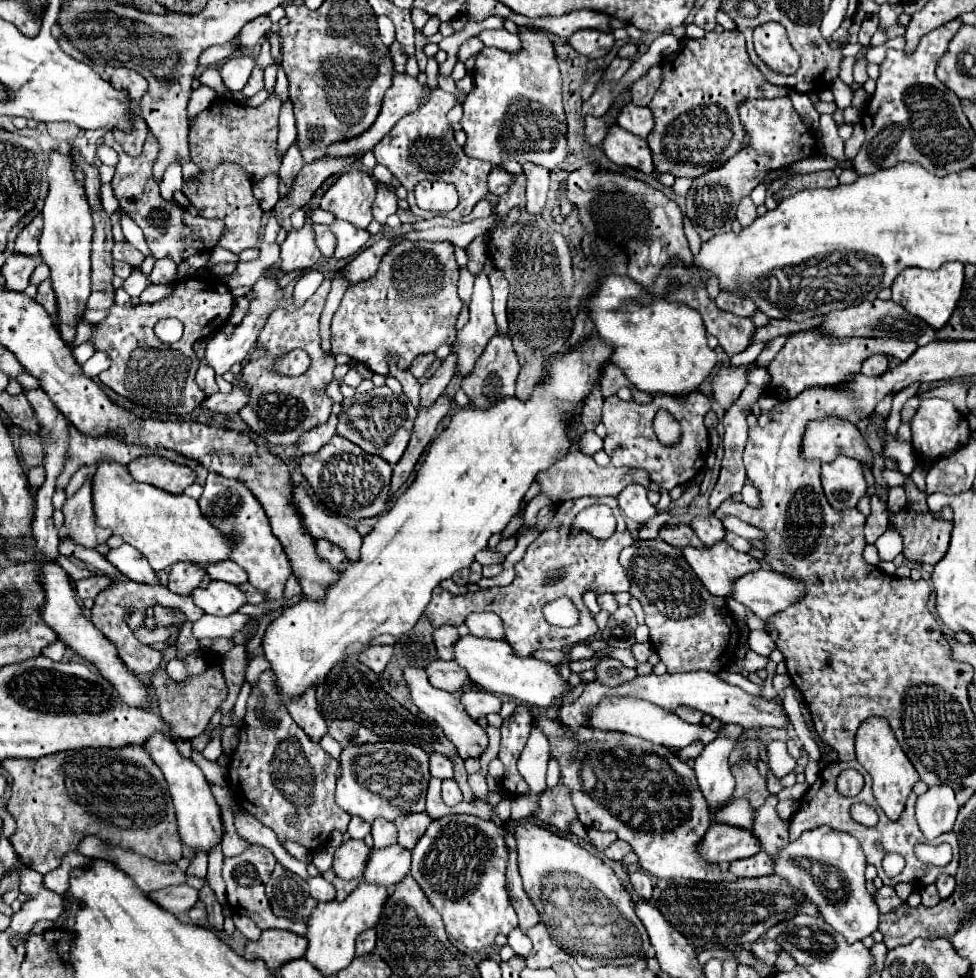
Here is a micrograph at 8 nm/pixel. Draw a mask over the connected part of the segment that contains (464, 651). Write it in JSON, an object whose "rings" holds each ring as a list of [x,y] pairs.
{"rings":[[[463,636],[455,644],[455,662],[463,666],[469,676],[487,692],[509,696],[533,708],[553,708],[561,706],[571,694],[573,686],[559,674],[557,666],[537,660],[533,656],[521,658],[505,640],[485,640],[477,636]]]}

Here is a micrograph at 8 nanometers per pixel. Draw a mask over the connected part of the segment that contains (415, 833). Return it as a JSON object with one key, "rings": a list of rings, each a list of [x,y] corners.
{"rings":[[[425,812],[397,818],[395,826],[399,830],[399,842],[401,842],[401,846],[407,848],[407,850],[413,850],[415,844],[419,842],[419,838],[425,834],[425,830],[427,830],[429,824],[431,824],[431,820],[429,820],[429,816],[425,816]]]}

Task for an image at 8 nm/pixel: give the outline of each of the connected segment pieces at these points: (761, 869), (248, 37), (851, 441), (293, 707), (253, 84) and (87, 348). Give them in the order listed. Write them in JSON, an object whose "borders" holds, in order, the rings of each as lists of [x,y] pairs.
{"borders":[[[[759,852],[755,856],[751,856],[751,858],[743,858],[743,860],[731,862],[729,872],[733,872],[739,878],[769,876],[769,874],[773,874],[773,860],[765,852]]],[[[267,14],[257,16],[255,20],[251,20],[251,22],[247,22],[247,24],[243,26],[241,34],[239,34],[235,40],[239,40],[241,46],[245,46],[245,48],[255,46],[255,44],[271,30],[271,26],[273,26],[273,22],[271,22],[271,18],[269,18]]],[[[825,416],[825,420],[811,420],[807,424],[801,454],[807,460],[821,462],[833,462],[839,454],[845,454],[873,468],[873,452],[863,434],[855,424],[837,416]]],[[[315,688],[305,692],[297,704],[289,704],[289,714],[293,720],[311,736],[313,742],[319,742],[327,734],[327,724],[323,716],[317,712],[317,700],[315,700]]],[[[255,66],[255,70],[253,70],[247,86],[241,90],[241,94],[243,94],[245,98],[251,98],[251,96],[255,96],[261,88],[263,88],[263,70],[261,70],[259,66]]],[[[84,342],[72,349],[76,362],[80,365],[84,364],[94,354],[94,348],[89,342]]]]}

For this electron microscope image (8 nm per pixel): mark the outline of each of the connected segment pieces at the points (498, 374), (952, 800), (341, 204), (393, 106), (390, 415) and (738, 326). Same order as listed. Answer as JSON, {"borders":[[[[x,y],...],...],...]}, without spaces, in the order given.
{"borders":[[[[495,336],[483,356],[477,360],[475,370],[461,382],[461,388],[465,390],[465,394],[471,398],[471,404],[475,408],[489,408],[493,406],[497,400],[501,400],[503,396],[513,396],[515,394],[515,380],[519,374],[519,360],[517,354],[513,350],[513,344],[509,340],[509,336]]],[[[937,786],[929,788],[917,798],[917,822],[927,840],[937,838],[943,832],[949,832],[955,824],[959,804],[953,788]]],[[[359,170],[345,172],[323,194],[321,208],[331,212],[337,220],[351,222],[357,228],[367,228],[373,220],[371,204],[375,200],[375,180]]],[[[395,74],[393,84],[389,92],[383,98],[383,110],[379,112],[375,124],[361,136],[353,140],[345,140],[339,144],[329,146],[329,156],[353,156],[353,154],[365,154],[371,150],[405,114],[411,114],[419,108],[421,98],[425,96],[423,86],[417,82],[417,78],[407,74]]],[[[353,396],[341,400],[341,414],[337,416],[337,434],[357,444],[367,454],[377,454],[389,464],[397,464],[407,448],[407,442],[411,438],[413,422],[417,418],[417,408],[403,396],[395,400],[385,398],[369,398],[369,396]]],[[[705,286],[673,288],[669,292],[669,300],[677,300],[677,302],[683,302],[683,304],[695,308],[701,314],[707,332],[719,340],[719,344],[727,352],[727,356],[739,354],[751,344],[751,338],[755,332],[753,320],[751,318],[739,318],[731,312],[719,310],[715,306],[715,302],[709,300]]]]}

